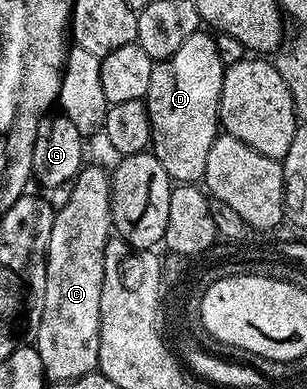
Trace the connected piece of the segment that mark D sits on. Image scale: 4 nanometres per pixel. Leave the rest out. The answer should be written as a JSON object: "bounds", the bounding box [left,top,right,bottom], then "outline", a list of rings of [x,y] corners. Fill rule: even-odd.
{"bounds":[145,29,224,184],"outline":[[[200,29],[182,43],[177,53],[158,60],[153,77],[149,77],[145,102],[151,122],[150,150],[176,184],[198,184],[206,176],[209,149],[213,149],[213,141],[221,131],[219,106],[224,70],[215,35]]]}

